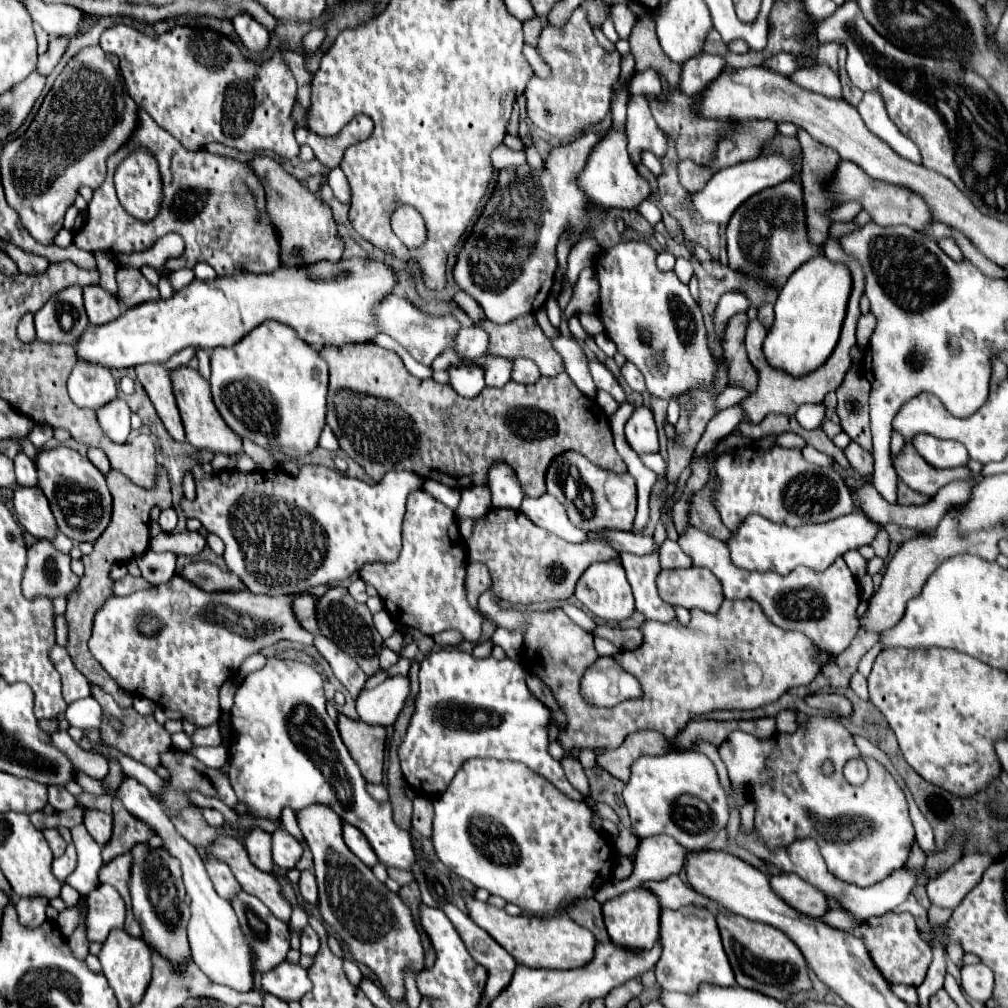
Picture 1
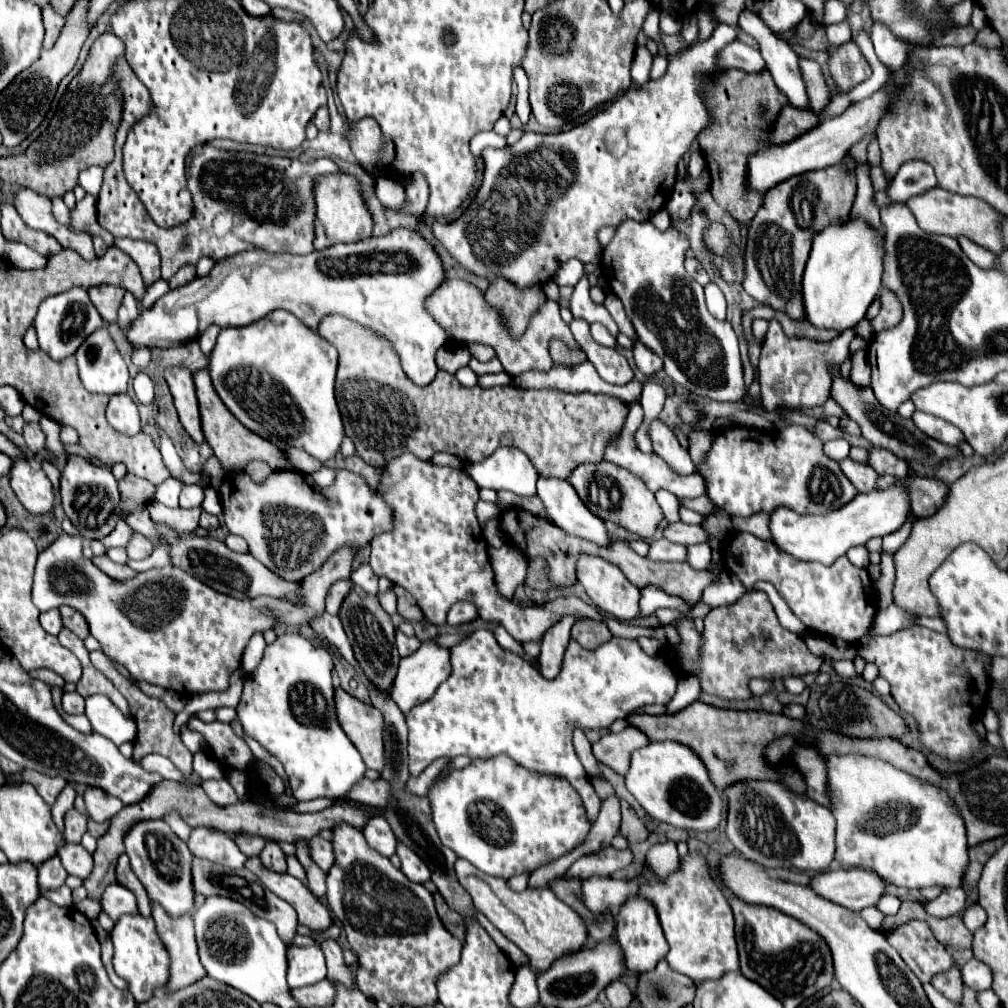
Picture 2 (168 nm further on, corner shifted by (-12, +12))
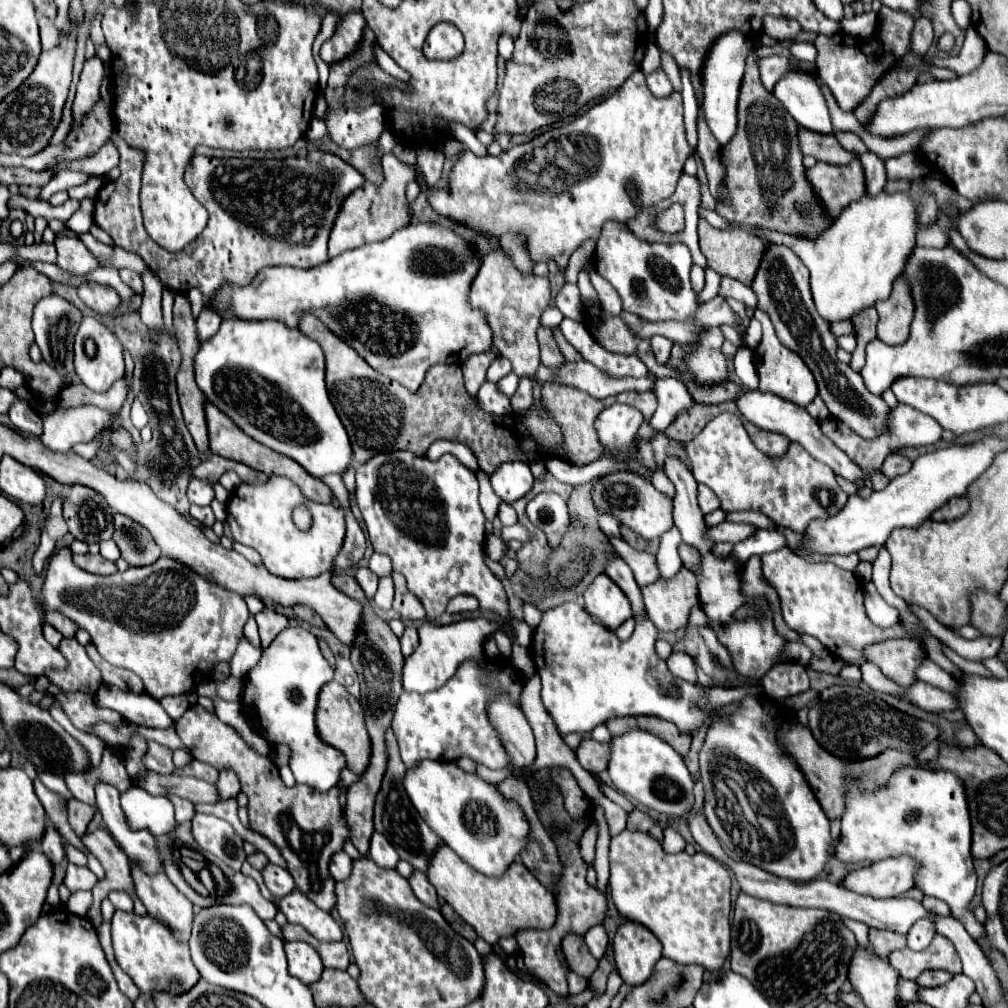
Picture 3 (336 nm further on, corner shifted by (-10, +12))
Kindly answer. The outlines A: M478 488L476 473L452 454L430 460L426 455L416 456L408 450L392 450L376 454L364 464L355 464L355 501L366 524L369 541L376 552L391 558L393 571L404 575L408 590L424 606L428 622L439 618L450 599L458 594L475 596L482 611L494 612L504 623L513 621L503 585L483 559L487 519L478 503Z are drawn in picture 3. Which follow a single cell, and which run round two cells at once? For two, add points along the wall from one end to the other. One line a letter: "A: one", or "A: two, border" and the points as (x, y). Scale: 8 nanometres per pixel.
A: one

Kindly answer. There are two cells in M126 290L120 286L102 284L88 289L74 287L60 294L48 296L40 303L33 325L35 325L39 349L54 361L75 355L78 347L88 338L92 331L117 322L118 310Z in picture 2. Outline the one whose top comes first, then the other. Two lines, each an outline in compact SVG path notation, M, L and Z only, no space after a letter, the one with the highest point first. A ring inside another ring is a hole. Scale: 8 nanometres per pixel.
M102 284L88 288L87 292L106 325L117 322L118 310L126 290L120 286Z
M74 287L45 298L40 303L33 325L36 328L39 349L42 349L54 361L64 361L64 358L75 355L78 347L89 334L92 334L92 331L106 326L106 323L90 300L87 289Z

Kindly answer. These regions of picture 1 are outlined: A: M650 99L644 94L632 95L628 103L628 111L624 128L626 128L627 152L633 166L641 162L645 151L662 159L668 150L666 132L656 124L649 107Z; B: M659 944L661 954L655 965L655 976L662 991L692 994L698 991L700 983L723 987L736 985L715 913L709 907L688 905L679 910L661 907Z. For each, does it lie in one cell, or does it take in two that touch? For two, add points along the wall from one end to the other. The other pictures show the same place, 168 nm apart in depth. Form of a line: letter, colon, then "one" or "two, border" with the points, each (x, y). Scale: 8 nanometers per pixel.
A: one
B: one

